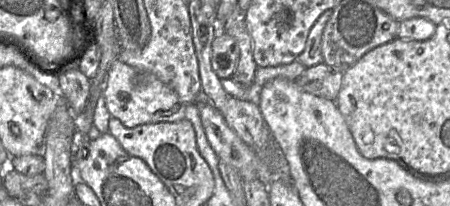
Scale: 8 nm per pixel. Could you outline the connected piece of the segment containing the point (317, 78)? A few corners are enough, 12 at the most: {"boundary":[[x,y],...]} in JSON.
{"boundary":[[320,63],[294,81],[306,92],[335,101],[343,72]]}

